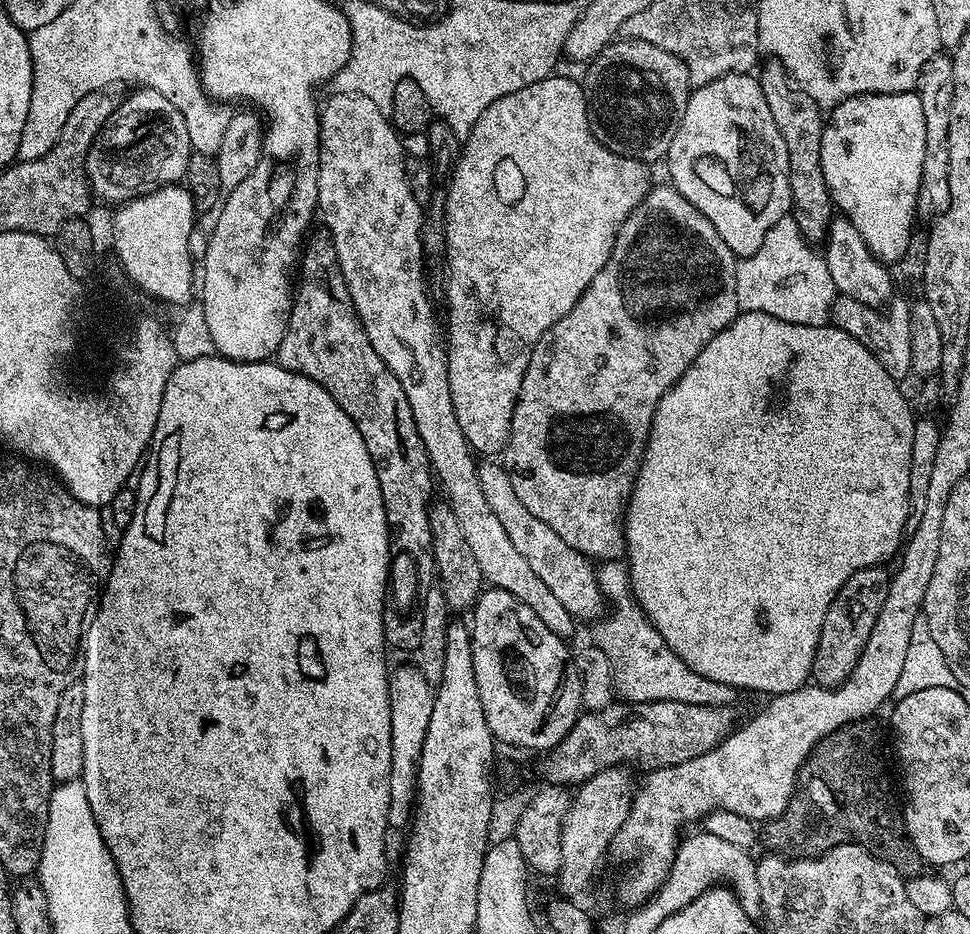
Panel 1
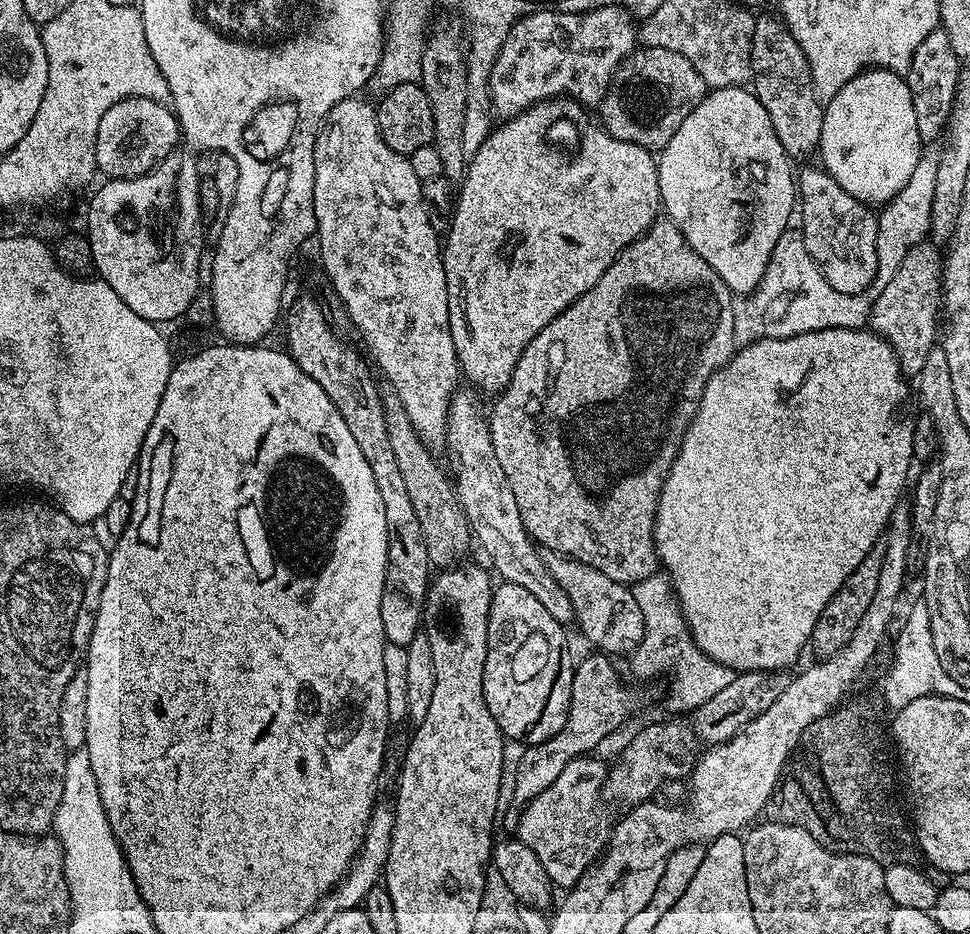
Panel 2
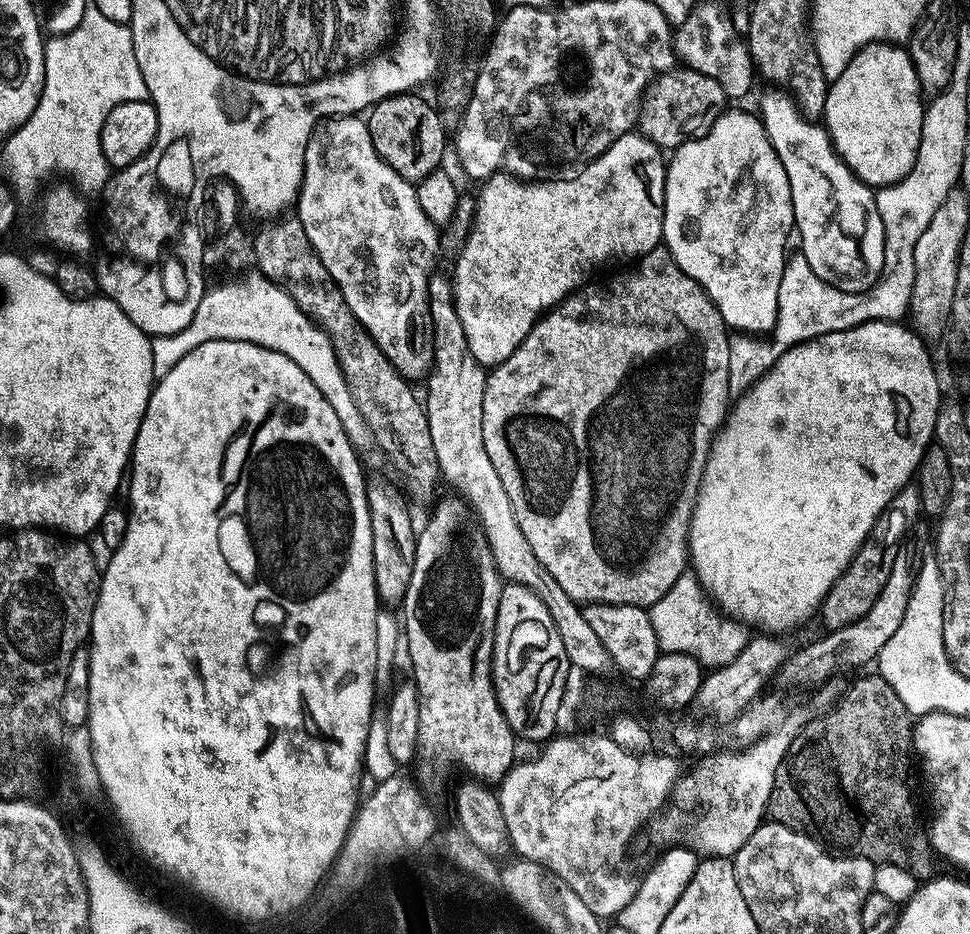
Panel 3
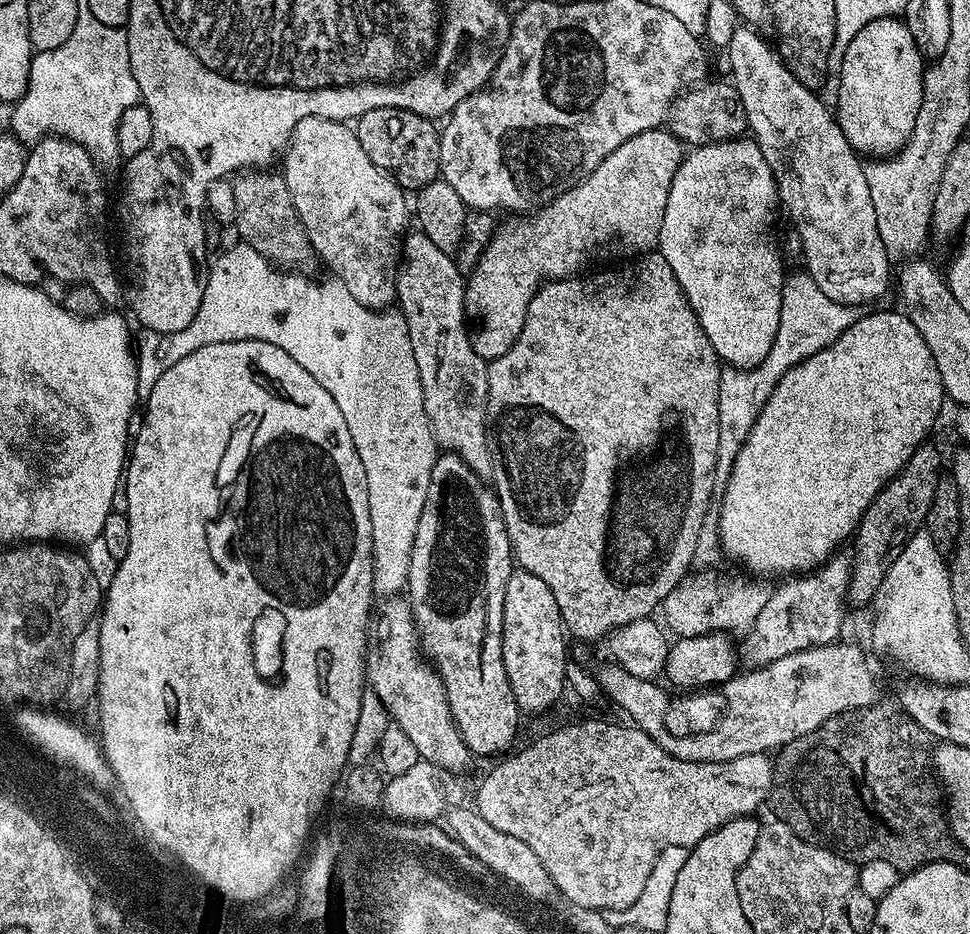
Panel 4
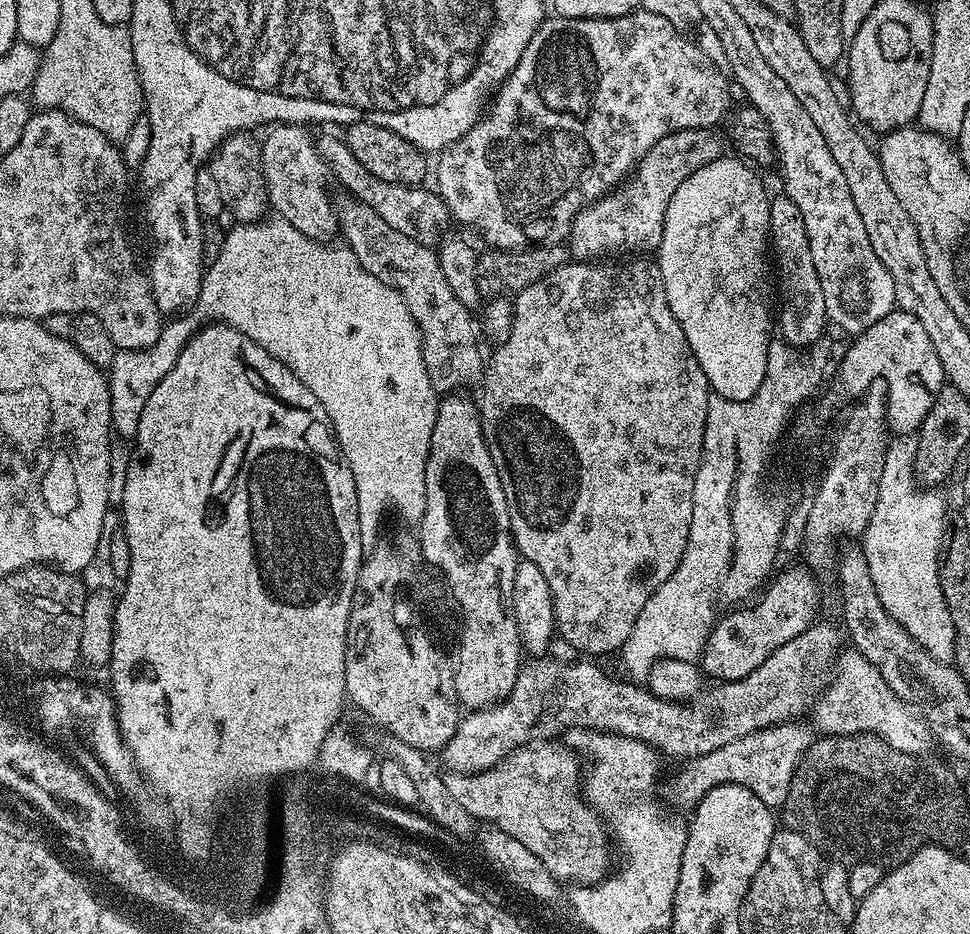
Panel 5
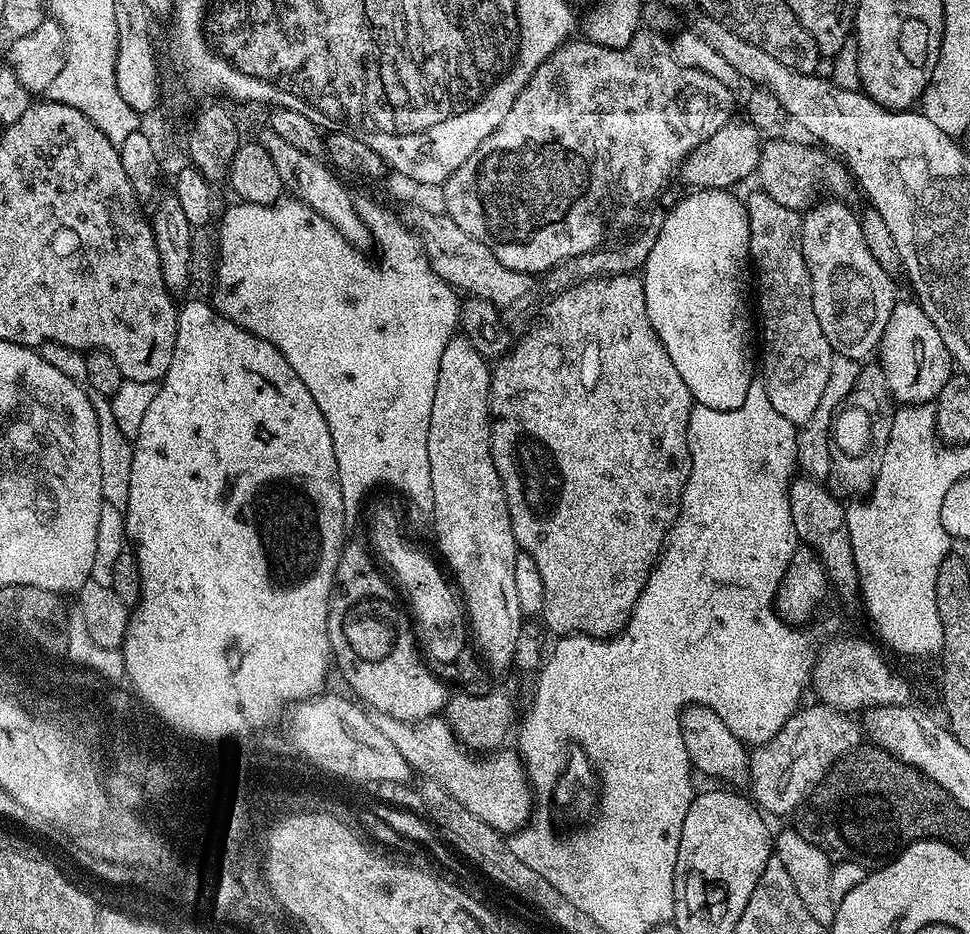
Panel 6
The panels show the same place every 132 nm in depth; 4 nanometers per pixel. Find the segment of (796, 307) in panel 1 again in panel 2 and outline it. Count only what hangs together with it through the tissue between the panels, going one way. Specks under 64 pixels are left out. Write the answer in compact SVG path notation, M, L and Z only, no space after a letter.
M925 151L921 155L918 166L914 166L914 174L910 174L910 182L898 190L894 198L883 205L878 212L881 225L892 228L892 240L881 239L878 246L878 270L874 282L869 286L866 295L842 294L834 286L826 282L822 270L814 262L810 250L806 250L804 233L800 230L789 230L778 238L778 246L774 246L774 254L770 254L770 262L766 266L766 274L762 274L762 282L747 296L741 296L732 305L734 310L734 338L737 345L753 344L756 340L766 338L790 338L803 332L817 332L831 328L864 328L872 315L872 301L886 290L886 286L894 279L894 274L902 266L902 258L910 254L915 244L925 243L930 232L930 214L934 206L934 182L938 179L938 166L940 165L940 152Z

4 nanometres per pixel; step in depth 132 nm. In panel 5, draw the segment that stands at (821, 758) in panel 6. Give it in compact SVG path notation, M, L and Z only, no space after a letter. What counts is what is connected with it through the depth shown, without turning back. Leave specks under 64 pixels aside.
M804 722L775 724L763 728L710 754L699 756L697 760L687 761L683 765L684 772L678 773L676 781L668 788L673 802L680 808L691 810L714 786L741 784L754 790L754 794L758 794L758 798L762 798L768 808L779 809L786 802L786 794L790 790L796 767L814 741L813 733L808 733L807 726L800 723Z

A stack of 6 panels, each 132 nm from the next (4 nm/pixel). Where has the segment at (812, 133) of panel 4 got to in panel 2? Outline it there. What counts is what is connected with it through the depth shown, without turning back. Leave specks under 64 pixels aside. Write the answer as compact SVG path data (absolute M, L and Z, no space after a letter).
M815 167L798 172L798 216L804 219L806 250L810 250L830 286L842 294L867 293L878 270L878 246L882 239L881 233L876 233L877 213L858 198L846 194L823 167Z

